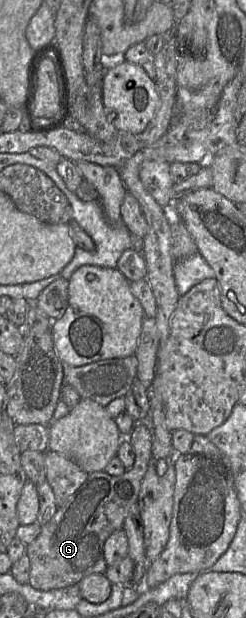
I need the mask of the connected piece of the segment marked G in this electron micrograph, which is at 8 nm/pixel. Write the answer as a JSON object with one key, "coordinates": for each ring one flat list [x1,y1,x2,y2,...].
{"coordinates":[[136,423,126,438,135,451,134,465,123,474,112,476,105,471,90,473,86,481,41,527,37,538,27,545,30,559,29,584,42,591,78,584,91,574,105,574,107,563,104,544,115,531,123,529,129,509,137,504,141,483,152,458,153,432,149,425]]}

